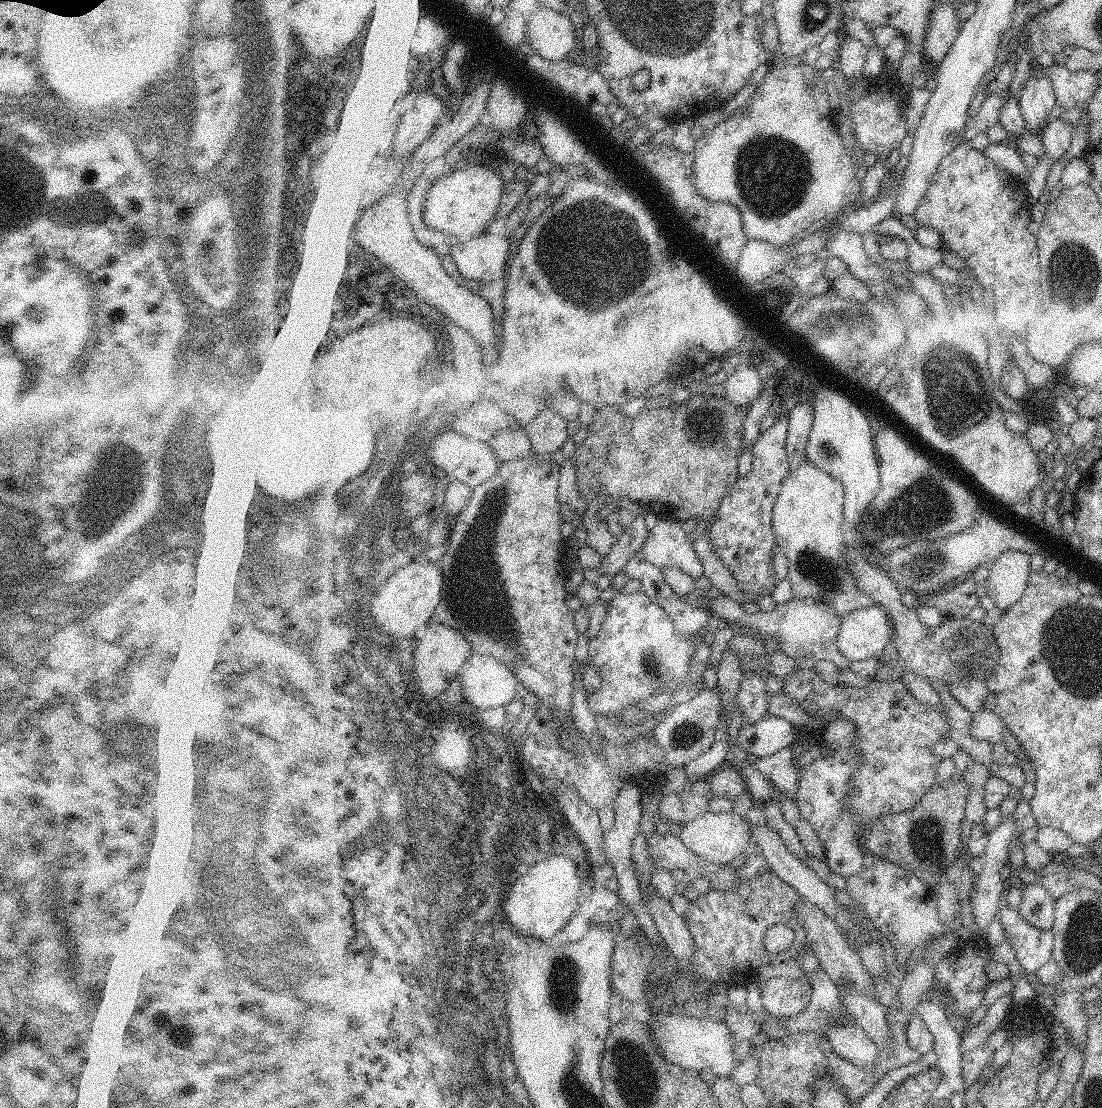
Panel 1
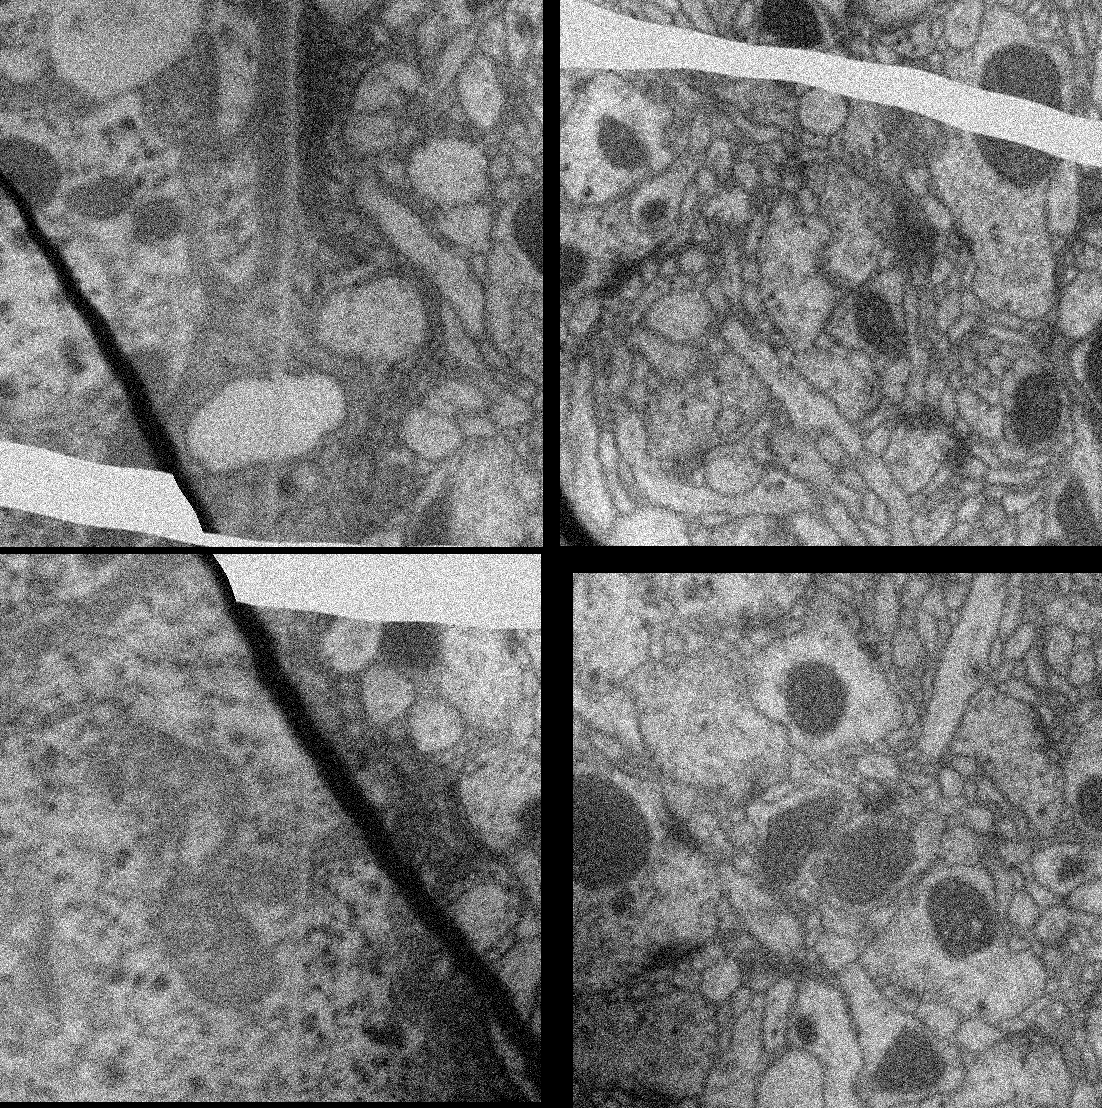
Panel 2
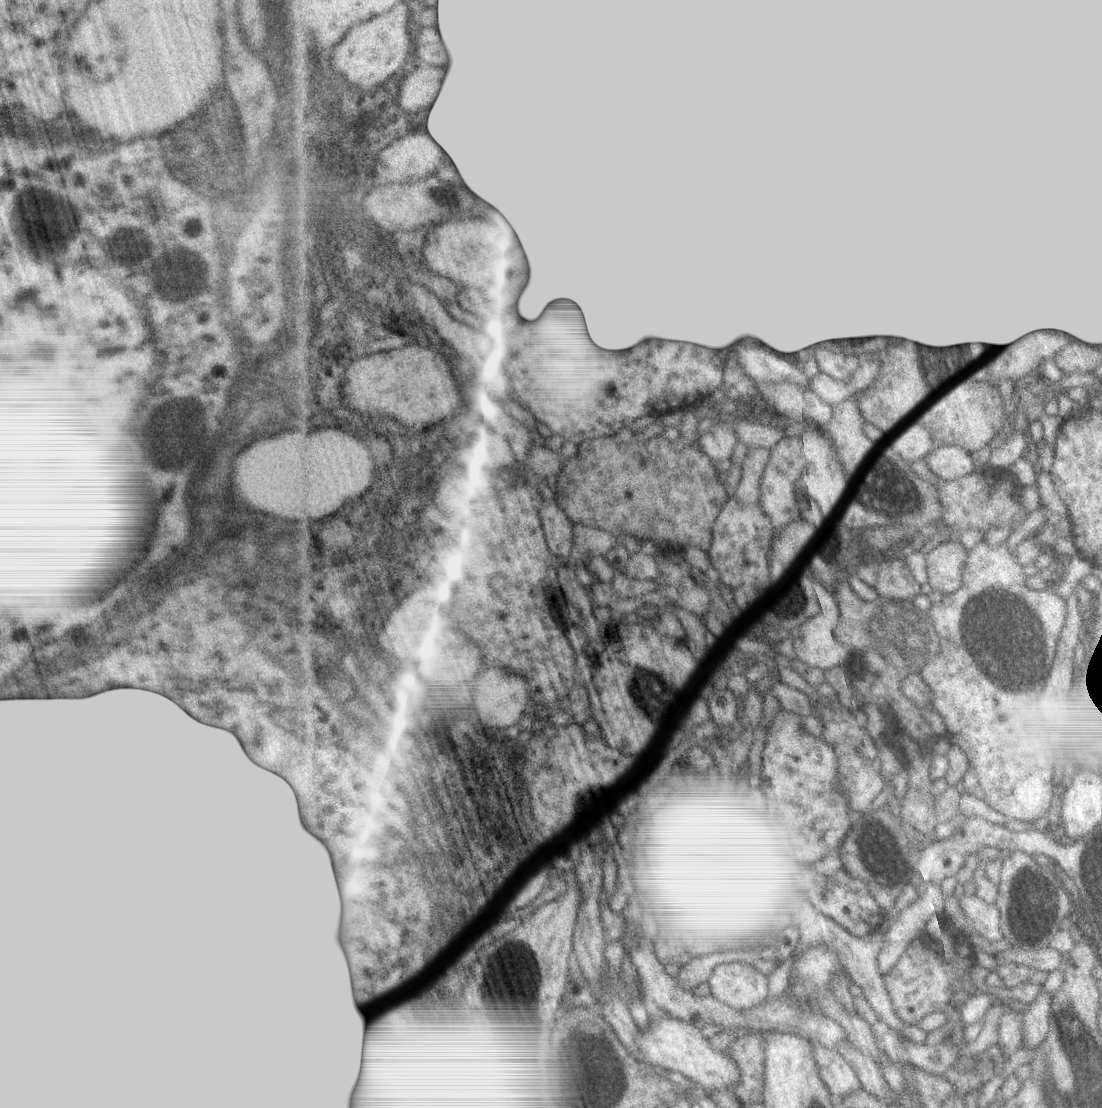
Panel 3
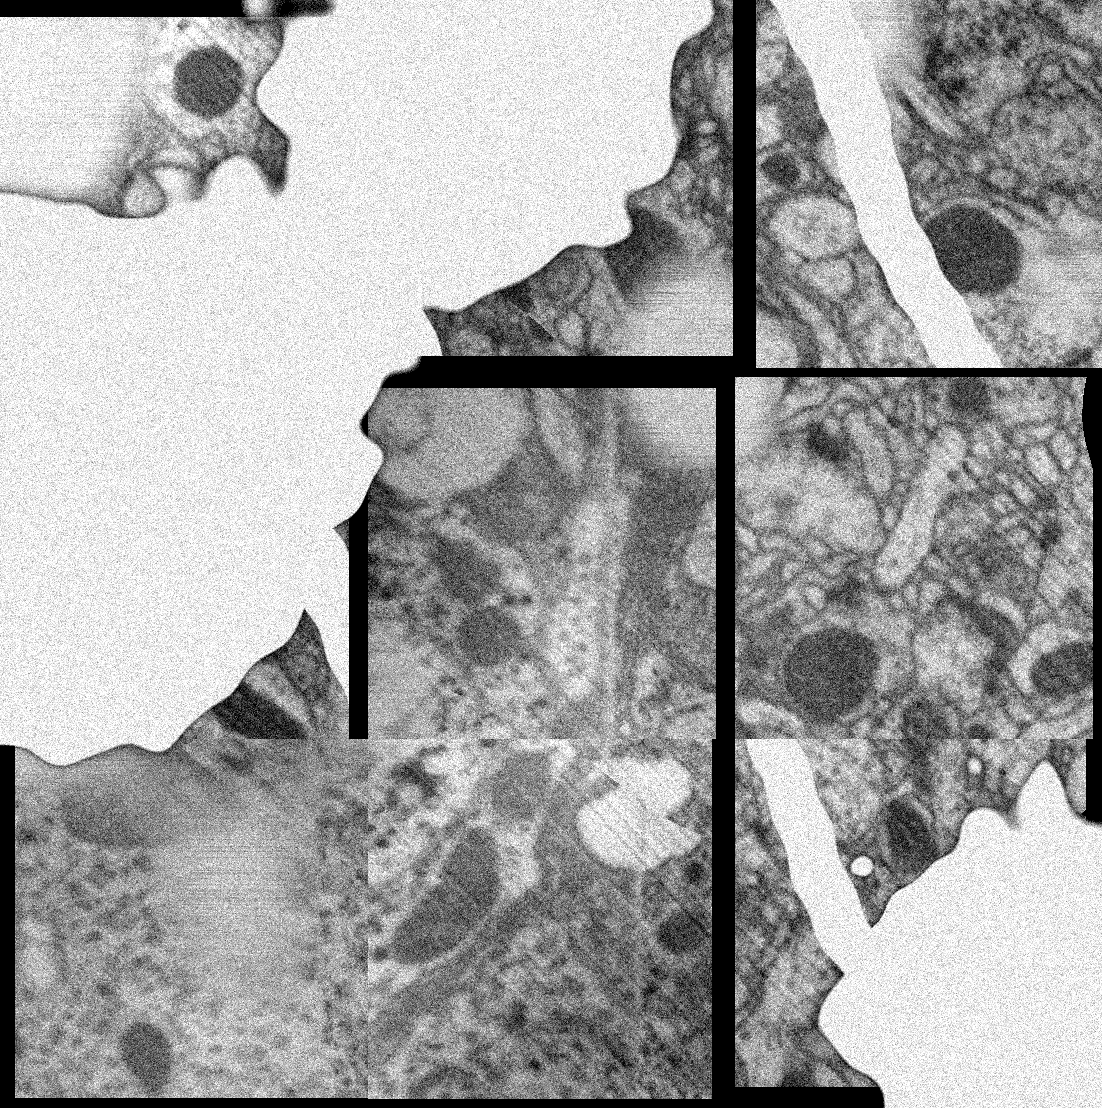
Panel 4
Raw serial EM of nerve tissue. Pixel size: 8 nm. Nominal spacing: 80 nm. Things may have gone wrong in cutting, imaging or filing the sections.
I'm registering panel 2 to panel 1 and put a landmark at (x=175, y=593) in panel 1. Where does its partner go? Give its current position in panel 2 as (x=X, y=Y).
(x=189, y=603)

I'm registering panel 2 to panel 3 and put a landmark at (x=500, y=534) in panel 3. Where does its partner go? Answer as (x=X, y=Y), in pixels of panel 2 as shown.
(x=474, y=487)

